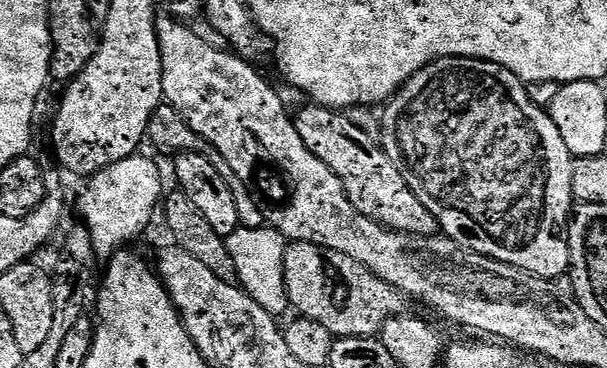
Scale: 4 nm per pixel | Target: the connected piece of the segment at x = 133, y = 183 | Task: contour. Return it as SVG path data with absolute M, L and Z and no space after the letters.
M136 154L110 164L86 181L86 188L77 200L85 227L96 240L115 238L116 247L141 235L157 212L163 192L163 178L156 162L144 154Z

